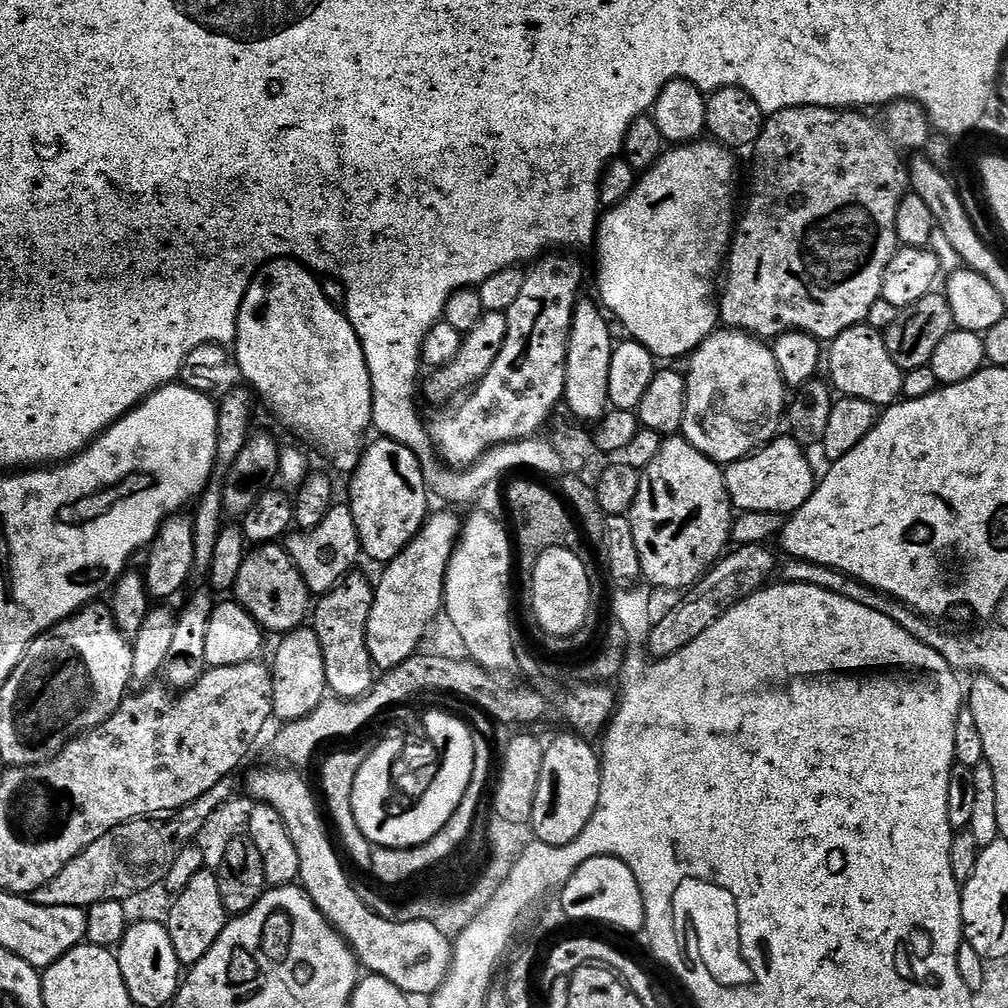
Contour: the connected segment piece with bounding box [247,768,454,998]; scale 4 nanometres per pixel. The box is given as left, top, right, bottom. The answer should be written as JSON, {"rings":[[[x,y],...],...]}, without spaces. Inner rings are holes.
{"rings":[[[262,768],[254,771],[248,780],[247,795],[253,801],[269,804],[274,810],[278,810],[294,842],[294,850],[298,850],[299,883],[304,891],[311,897],[317,910],[351,946],[365,973],[386,978],[386,982],[394,982],[394,986],[408,993],[409,997],[431,997],[432,993],[443,986],[452,968],[453,941],[430,922],[386,922],[374,910],[367,909],[355,894],[355,883],[348,881],[348,876],[344,873],[344,864],[340,861],[341,853],[330,835],[329,825],[322,815],[314,788],[312,793],[311,786],[296,773],[299,771],[292,768],[281,769]]]}

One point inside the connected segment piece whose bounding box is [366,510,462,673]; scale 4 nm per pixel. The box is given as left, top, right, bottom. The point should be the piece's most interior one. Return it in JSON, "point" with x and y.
{"point":[409,599]}

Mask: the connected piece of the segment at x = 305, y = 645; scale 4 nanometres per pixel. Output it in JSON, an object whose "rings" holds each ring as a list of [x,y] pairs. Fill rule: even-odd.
{"rings":[[[301,626],[287,633],[276,648],[276,657],[270,660],[272,669],[272,710],[280,722],[301,720],[312,713],[326,698],[326,666],[322,662],[322,646],[311,627]]]}

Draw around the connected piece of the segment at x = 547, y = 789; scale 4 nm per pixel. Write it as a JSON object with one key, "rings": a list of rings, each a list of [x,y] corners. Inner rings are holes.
{"rings":[[[575,734],[560,736],[544,749],[542,774],[538,774],[538,794],[534,794],[534,810],[530,827],[539,843],[566,846],[586,830],[586,822],[598,810],[602,778],[601,757],[591,748],[585,737]]]}

